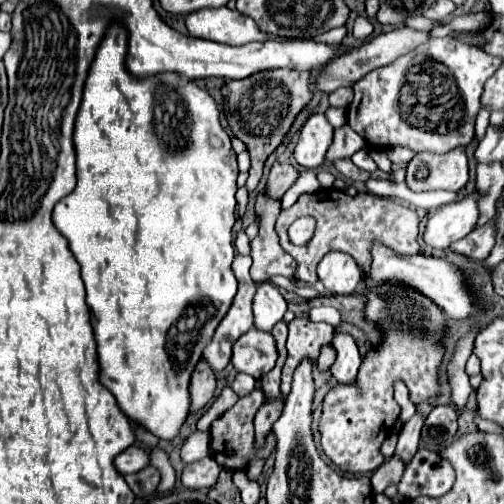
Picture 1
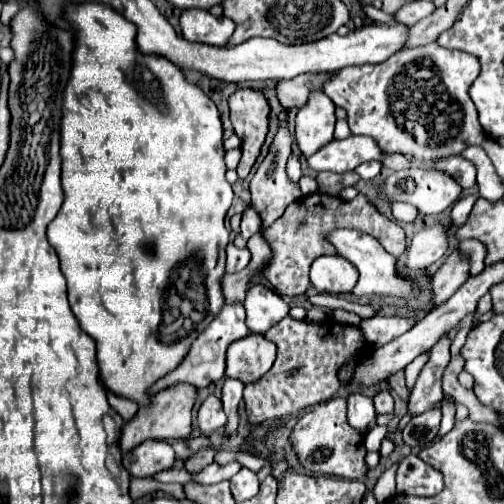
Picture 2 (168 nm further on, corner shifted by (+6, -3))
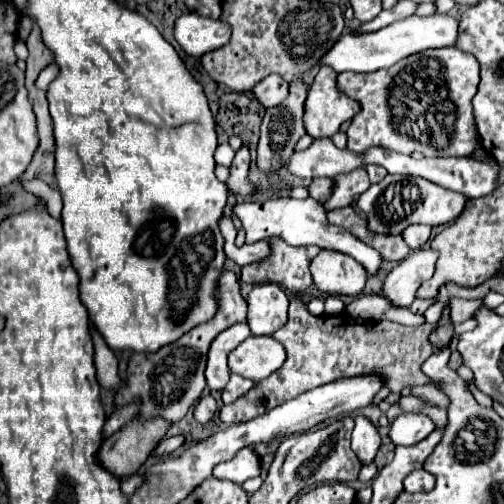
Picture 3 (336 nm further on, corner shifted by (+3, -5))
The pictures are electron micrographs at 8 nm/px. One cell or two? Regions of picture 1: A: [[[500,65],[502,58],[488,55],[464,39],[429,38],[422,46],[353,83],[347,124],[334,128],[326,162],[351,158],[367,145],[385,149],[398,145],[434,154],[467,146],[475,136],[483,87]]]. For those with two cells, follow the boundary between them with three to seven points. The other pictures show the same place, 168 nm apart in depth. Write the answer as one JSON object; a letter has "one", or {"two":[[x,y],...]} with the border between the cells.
{"A":{"two":[[347,124],[358,133],[368,144]]}}

